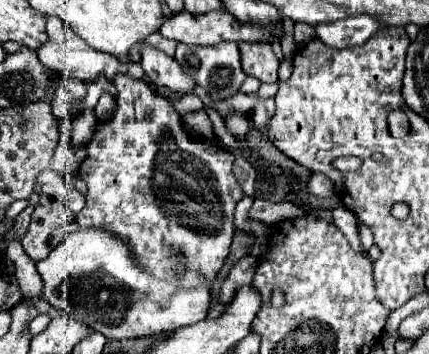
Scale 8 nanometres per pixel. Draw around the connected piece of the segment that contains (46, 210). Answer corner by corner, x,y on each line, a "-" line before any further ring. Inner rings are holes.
39,196
39,204
31,214
31,224
21,240
25,252
37,262
37,258
47,258
47,254
65,240
65,222
76,220
76,214
63,204
61,196

